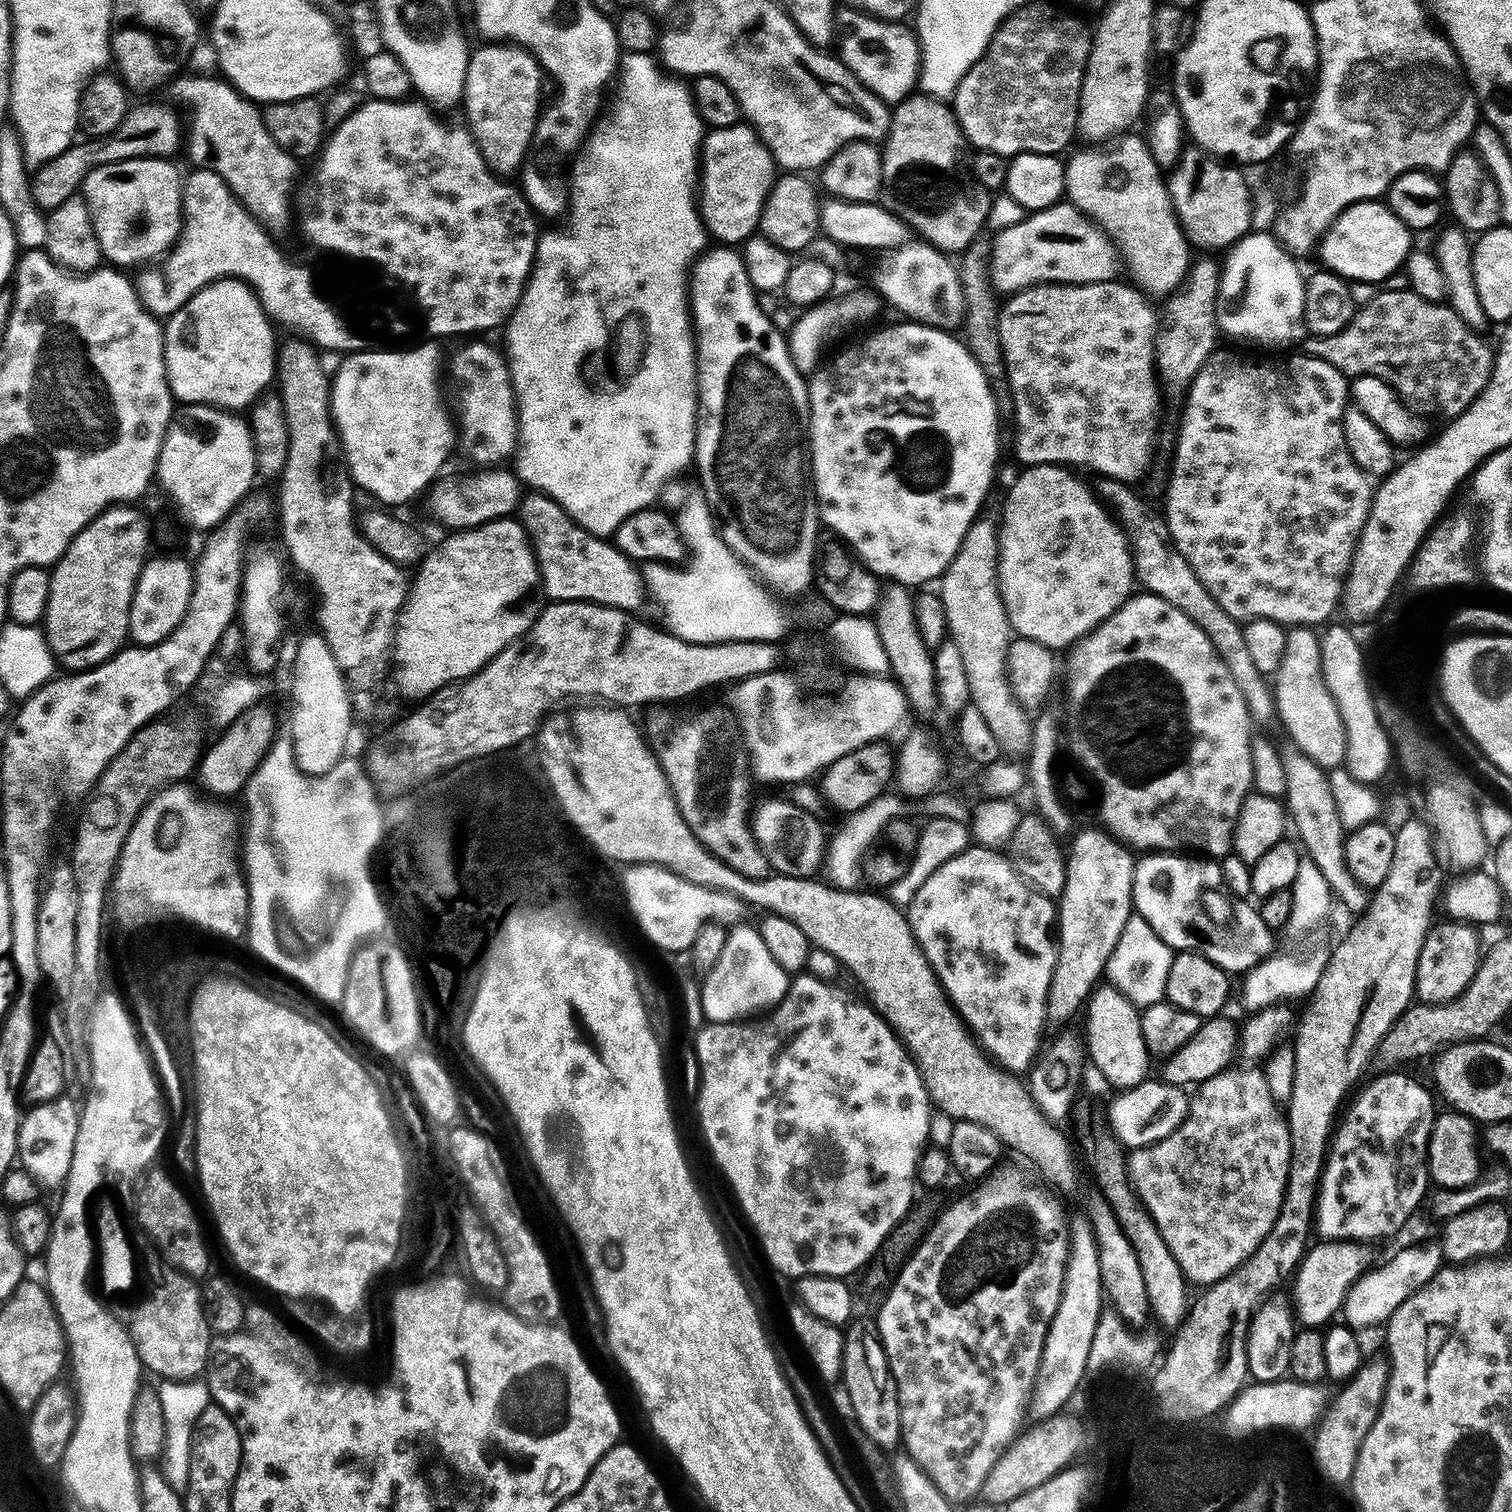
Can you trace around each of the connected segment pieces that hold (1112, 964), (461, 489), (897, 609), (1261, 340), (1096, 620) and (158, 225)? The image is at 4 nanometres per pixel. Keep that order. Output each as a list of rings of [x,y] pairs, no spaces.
[[[1134,914],[1130,922],[1126,922],[1126,930],[1122,930],[1122,938],[1118,938],[1118,946],[1108,963],[1107,983],[1117,988],[1137,1008],[1150,1009],[1165,999],[1173,959],[1173,949],[1139,914]]]
[[[480,470],[473,480],[464,480],[461,484],[456,480],[437,479],[427,500],[433,514],[441,520],[439,523],[445,529],[452,528],[448,530],[467,530],[511,517],[522,503],[522,484],[515,471],[500,471],[504,470]]]
[[[889,587],[881,595],[880,607],[874,613],[874,623],[882,638],[886,658],[890,658],[891,675],[908,699],[908,707],[920,716],[932,716],[940,708],[940,699],[936,689],[936,662],[931,649],[922,642],[916,618],[916,600],[907,588]]]
[[[1258,232],[1248,233],[1247,236],[1244,236],[1243,239],[1239,241],[1230,251],[1228,260],[1225,259],[1223,265],[1223,272],[1221,273],[1221,299],[1226,303],[1225,310],[1221,315],[1221,331],[1225,337],[1232,337],[1236,340],[1239,340],[1242,344],[1248,344],[1250,346],[1260,346],[1262,348],[1288,348],[1284,350],[1290,350],[1290,348],[1294,345],[1296,347],[1301,345],[1304,340],[1307,339],[1308,331],[1307,331],[1307,323],[1305,322],[1305,304],[1306,304],[1306,294],[1305,290],[1307,288],[1307,281],[1304,273],[1302,274],[1298,264],[1299,261],[1292,256],[1290,252],[1280,243],[1279,239],[1272,233],[1272,235],[1262,232],[1258,234]]]
[[[1047,464],[1041,468],[1027,468],[1021,473],[1016,485],[1008,492],[1008,501],[1004,504],[1004,520],[1002,519],[1000,524],[1000,593],[1006,606],[1006,614],[1012,623],[1012,631],[1019,639],[1038,642],[1053,650],[1061,650],[1060,648],[1068,650],[1079,644],[1081,640],[1085,640],[1090,633],[1105,624],[1122,605],[1132,599],[1134,595],[1132,587],[1137,587],[1138,584],[1136,559],[1132,556],[1130,537],[1120,521],[1115,515],[1110,514],[1109,509],[1098,499],[1097,493],[1093,489],[1091,492],[1069,469]]]
[[[171,159],[101,164],[84,178],[82,195],[92,215],[103,259],[120,270],[167,257],[184,230],[184,185]]]

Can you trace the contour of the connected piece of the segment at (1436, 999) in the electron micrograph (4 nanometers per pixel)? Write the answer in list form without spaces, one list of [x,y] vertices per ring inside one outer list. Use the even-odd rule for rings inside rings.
[[[1447,922],[1433,927],[1422,946],[1416,975],[1416,995],[1421,1005],[1452,1004],[1466,994],[1481,966],[1482,948],[1473,925]]]

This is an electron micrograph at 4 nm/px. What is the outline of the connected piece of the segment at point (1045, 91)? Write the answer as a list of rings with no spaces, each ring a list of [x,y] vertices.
[[[1029,2],[1026,7],[1018,9],[1012,13],[992,39],[992,44],[988,48],[988,53],[980,59],[977,64],[969,70],[966,78],[962,80],[954,97],[954,111],[956,120],[960,124],[960,129],[964,131],[964,139],[969,145],[973,144],[973,149],[981,152],[993,152],[1005,158],[1021,156],[1022,154],[1046,154],[1047,156],[1060,156],[1067,153],[1073,147],[1072,139],[1077,139],[1080,127],[1080,99],[1082,98],[1082,88],[1084,79],[1087,76],[1088,63],[1092,53],[1093,33],[1076,16],[1071,16],[1068,12],[1063,12],[1060,8],[1055,8],[1052,4],[1036,4]]]

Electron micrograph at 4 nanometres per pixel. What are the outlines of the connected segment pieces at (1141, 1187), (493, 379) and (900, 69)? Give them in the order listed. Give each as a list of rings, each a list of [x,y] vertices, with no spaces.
[[[1229,1070],[1223,1072],[1218,1078],[1210,1078],[1210,1082],[1199,1085],[1198,1093],[1191,1099],[1191,1110],[1187,1123],[1183,1124],[1179,1130],[1168,1139],[1156,1144],[1154,1147],[1137,1149],[1131,1153],[1128,1160],[1129,1176],[1131,1183],[1138,1193],[1138,1197],[1145,1209],[1151,1216],[1157,1228],[1161,1230],[1164,1242],[1168,1244],[1175,1260],[1184,1272],[1187,1281],[1194,1285],[1198,1284],[1201,1288],[1209,1288],[1218,1282],[1232,1276],[1238,1269],[1244,1267],[1257,1250],[1264,1244],[1266,1238],[1273,1232],[1276,1220],[1284,1208],[1285,1194],[1288,1191],[1289,1166],[1292,1161],[1292,1143],[1290,1142],[1290,1132],[1287,1117],[1283,1109],[1272,1097],[1270,1086],[1267,1085],[1267,1078],[1263,1071],[1258,1072],[1236,1072]]]
[[[468,342],[465,348],[460,348],[452,356],[452,376],[468,388],[464,392],[464,401],[460,404],[460,416],[458,412],[458,424],[462,429],[462,440],[468,443],[474,459],[480,466],[500,466],[503,460],[511,461],[517,455],[517,444],[520,439],[520,426],[516,411],[516,392],[512,388],[512,371],[508,369],[508,361],[505,353],[500,352],[492,344],[476,344],[480,342]]]
[[[844,6],[838,12],[838,32],[839,55],[844,65],[878,99],[895,106],[917,91],[920,82],[920,41],[907,23],[880,20],[867,12]]]

